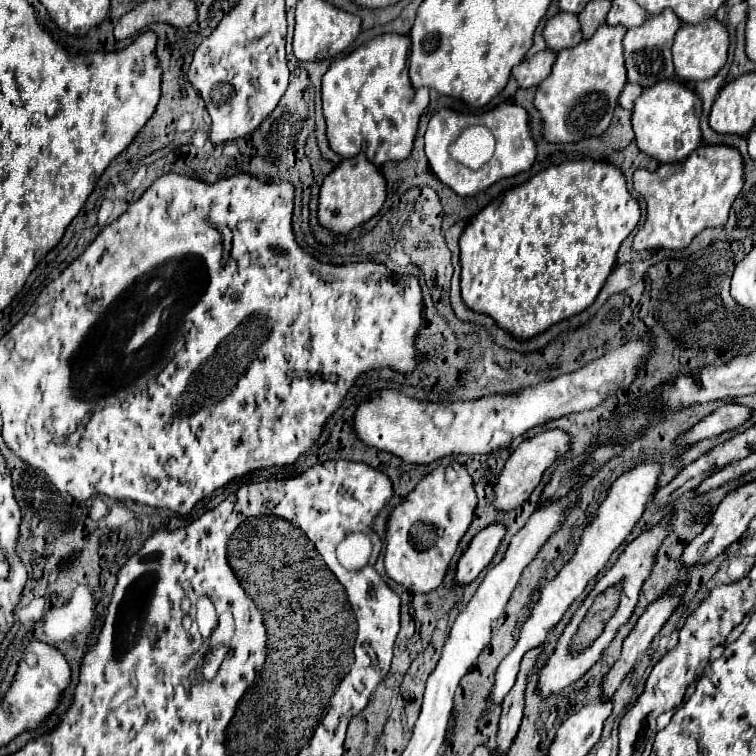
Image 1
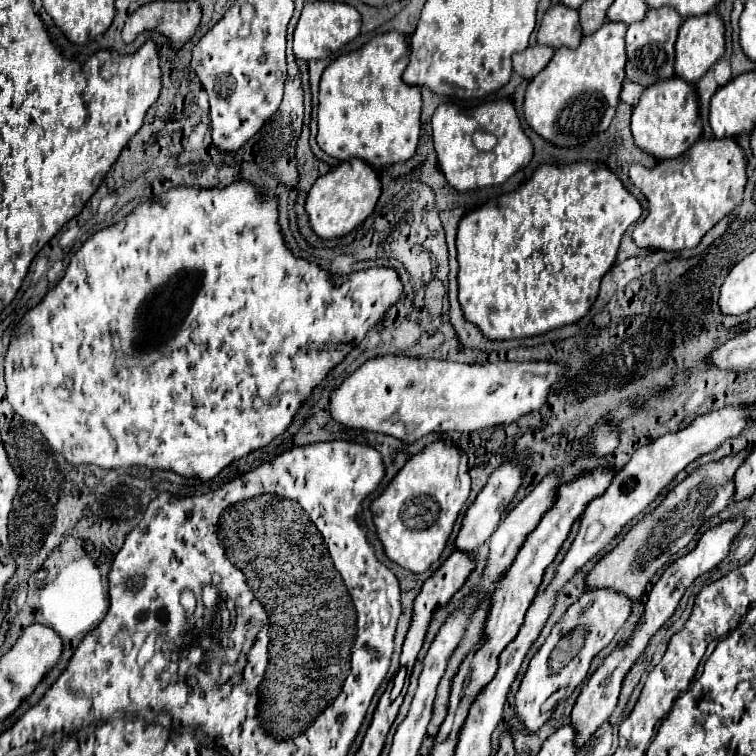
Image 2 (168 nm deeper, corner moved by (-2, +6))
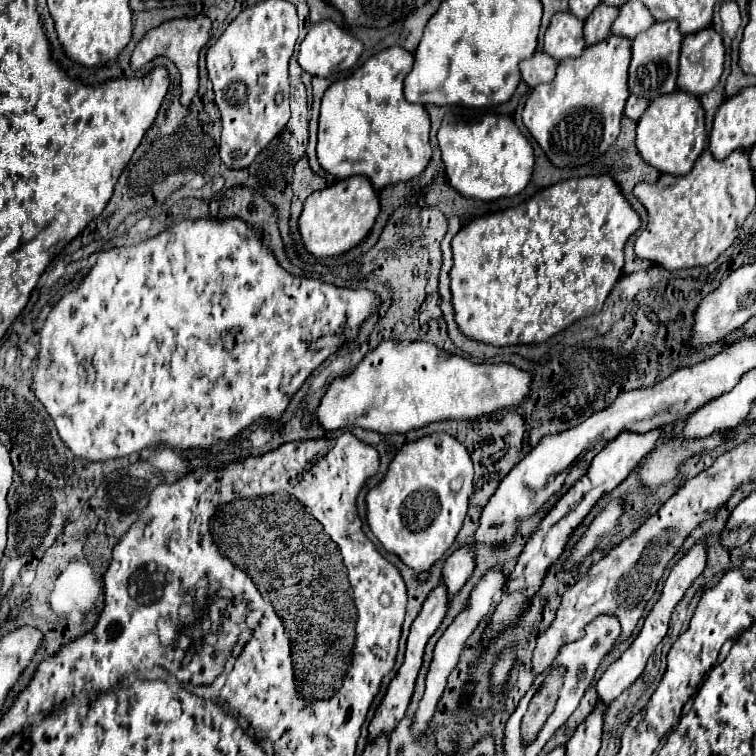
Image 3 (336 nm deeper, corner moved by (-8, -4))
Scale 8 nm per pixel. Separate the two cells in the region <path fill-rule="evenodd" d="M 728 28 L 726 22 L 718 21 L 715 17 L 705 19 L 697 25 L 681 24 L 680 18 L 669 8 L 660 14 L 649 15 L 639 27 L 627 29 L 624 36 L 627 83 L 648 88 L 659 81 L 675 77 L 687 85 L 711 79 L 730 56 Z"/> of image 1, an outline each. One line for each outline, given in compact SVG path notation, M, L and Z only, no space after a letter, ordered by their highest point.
M666 8L660 14L649 15L639 27L627 29L623 40L627 83L635 83L642 88L648 88L659 81L676 77L671 49L675 33L680 26L680 18L672 9Z
M715 17L705 19L697 25L681 24L675 33L673 47L673 65L675 76L690 85L705 79L711 79L727 63L730 49L730 35L726 22L718 21Z

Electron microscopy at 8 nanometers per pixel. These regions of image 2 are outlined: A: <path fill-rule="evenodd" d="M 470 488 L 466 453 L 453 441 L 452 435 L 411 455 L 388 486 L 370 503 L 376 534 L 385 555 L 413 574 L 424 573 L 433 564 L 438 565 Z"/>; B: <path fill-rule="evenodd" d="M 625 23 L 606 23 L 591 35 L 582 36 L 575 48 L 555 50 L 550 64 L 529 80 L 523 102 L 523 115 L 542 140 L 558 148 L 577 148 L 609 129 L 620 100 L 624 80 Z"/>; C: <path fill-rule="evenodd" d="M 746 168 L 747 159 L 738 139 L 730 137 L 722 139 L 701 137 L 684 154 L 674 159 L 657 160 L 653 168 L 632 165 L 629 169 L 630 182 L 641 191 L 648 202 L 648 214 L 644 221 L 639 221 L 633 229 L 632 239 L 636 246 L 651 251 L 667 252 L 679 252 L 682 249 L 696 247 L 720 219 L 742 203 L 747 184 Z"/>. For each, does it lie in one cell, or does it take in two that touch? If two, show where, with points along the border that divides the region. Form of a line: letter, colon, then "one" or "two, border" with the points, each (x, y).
A: one
B: one
C: one

